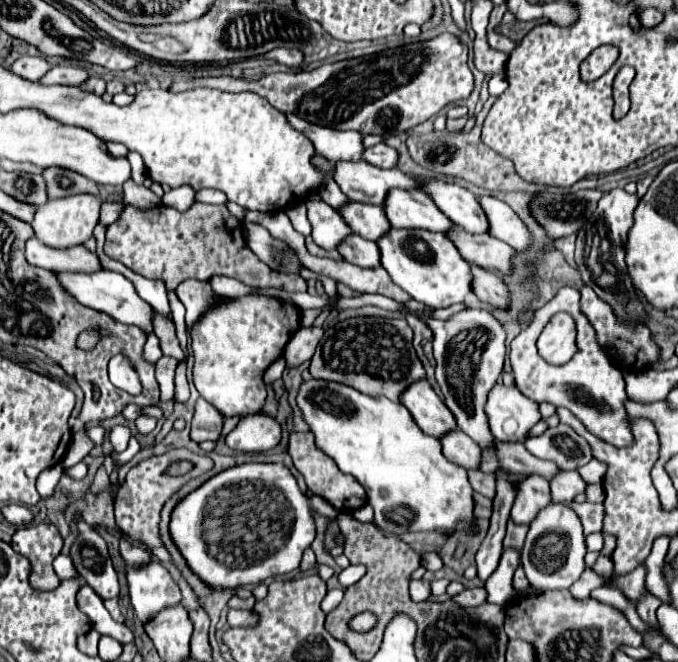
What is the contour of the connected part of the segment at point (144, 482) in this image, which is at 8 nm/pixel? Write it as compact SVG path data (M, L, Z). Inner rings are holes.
M185 448L179 450L169 450L167 454L161 456L153 456L147 458L143 462L139 462L137 466L133 466L127 472L127 478L123 480L123 484L119 486L117 492L117 528L123 530L129 538L133 538L135 542L143 542L147 546L161 546L159 540L159 512L163 508L163 504L191 478L207 472L213 468L213 460L209 456L201 456L201 454L193 454ZM175 460L189 460L193 462L193 470L187 472L185 476L169 476L167 468L175 462Z

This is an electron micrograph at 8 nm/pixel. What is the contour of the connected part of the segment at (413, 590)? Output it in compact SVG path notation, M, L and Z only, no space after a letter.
M413 580L409 586L409 594L413 602L423 602L429 598L429 582L427 580Z

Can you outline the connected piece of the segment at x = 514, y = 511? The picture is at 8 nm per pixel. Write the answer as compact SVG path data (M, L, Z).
M537 474L529 476L519 484L519 494L511 508L511 518L517 524L529 524L551 502L549 482Z

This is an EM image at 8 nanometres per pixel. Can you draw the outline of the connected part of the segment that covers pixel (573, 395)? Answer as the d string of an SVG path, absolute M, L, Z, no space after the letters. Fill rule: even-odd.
M563 286L553 300L549 300L543 308L539 308L535 314L537 318L533 318L533 322L511 342L511 368L513 368L513 376L517 382L517 388L531 398L533 402L549 402L553 406L565 406L569 408L581 422L583 426L595 434L599 440L613 444L617 448L623 448L627 444L631 444L631 430L627 430L627 410L623 408L623 402L627 400L625 394L625 380L619 368L615 368L605 352L599 348L597 340L595 340L595 330L591 326L591 322L587 320L587 316L581 312L579 306L579 290L571 288L571 286ZM557 312L569 312L575 322L577 322L577 354L573 356L571 362L567 362L565 366L553 366L549 362L545 362L539 352L537 352L537 338L541 334L541 328L545 326L547 318L555 316Z

